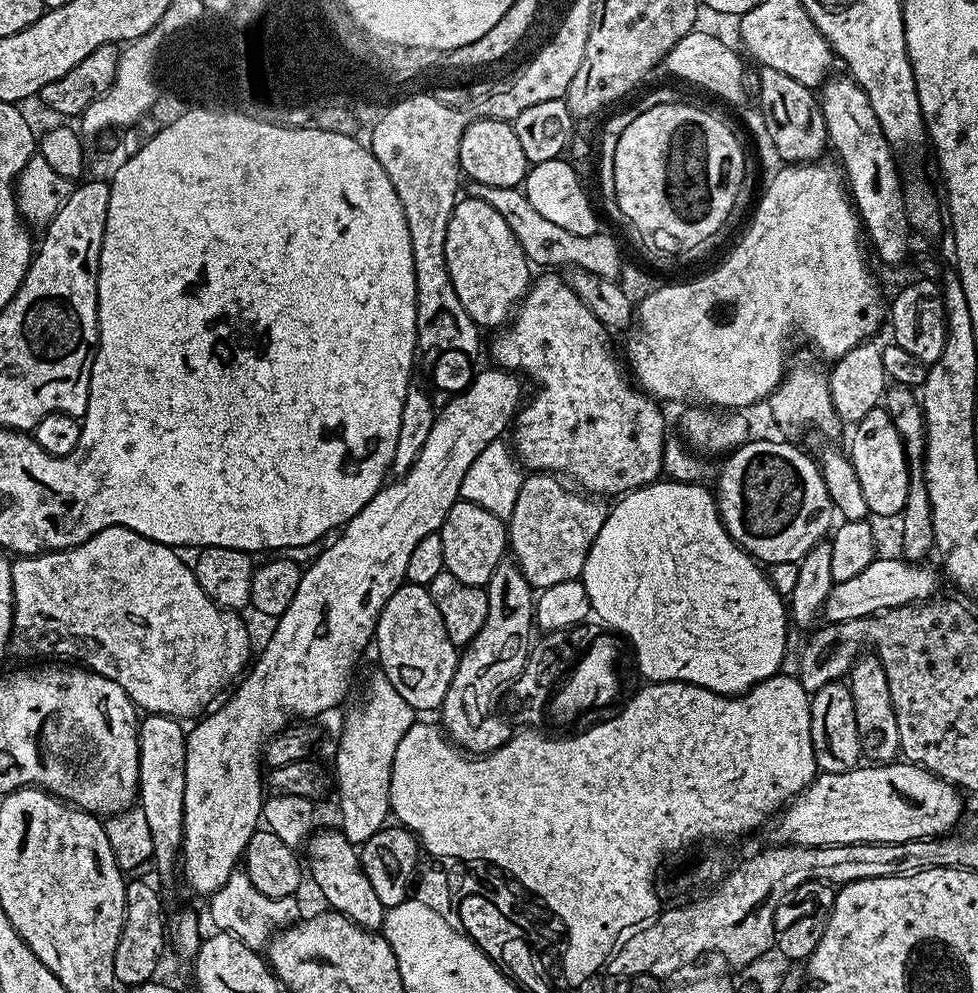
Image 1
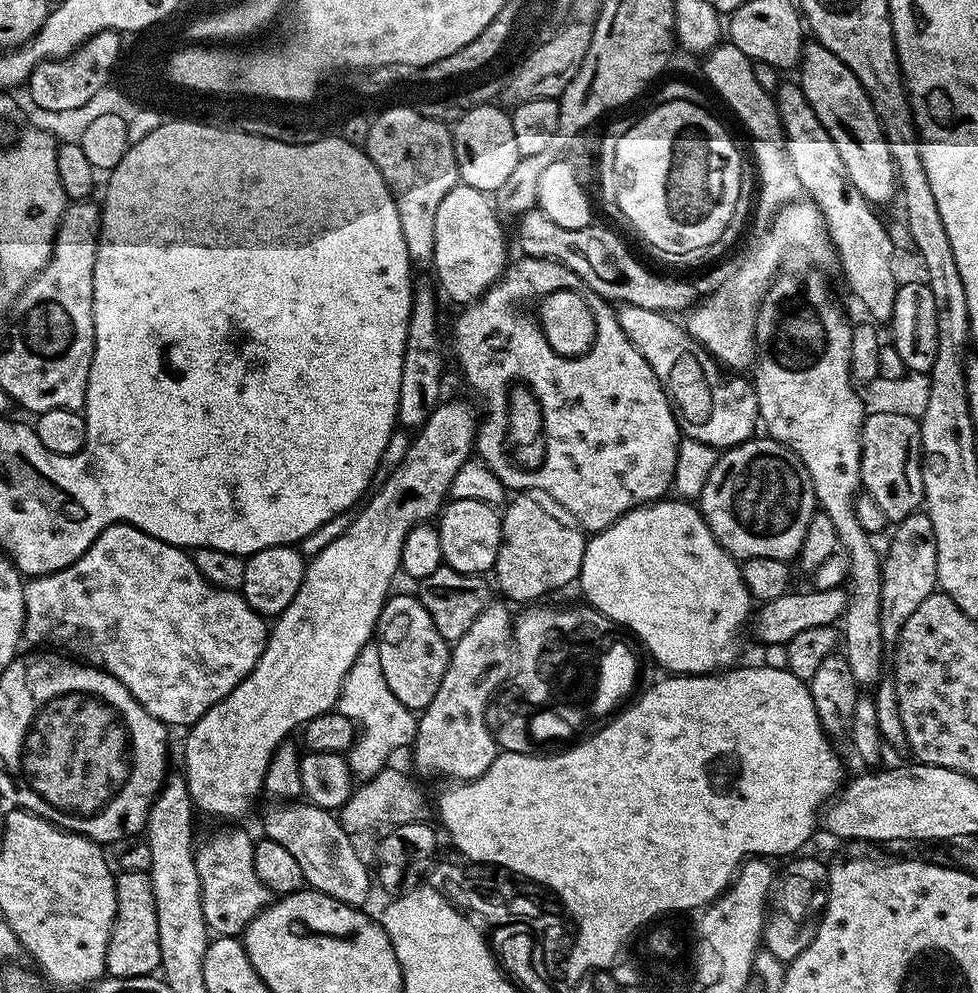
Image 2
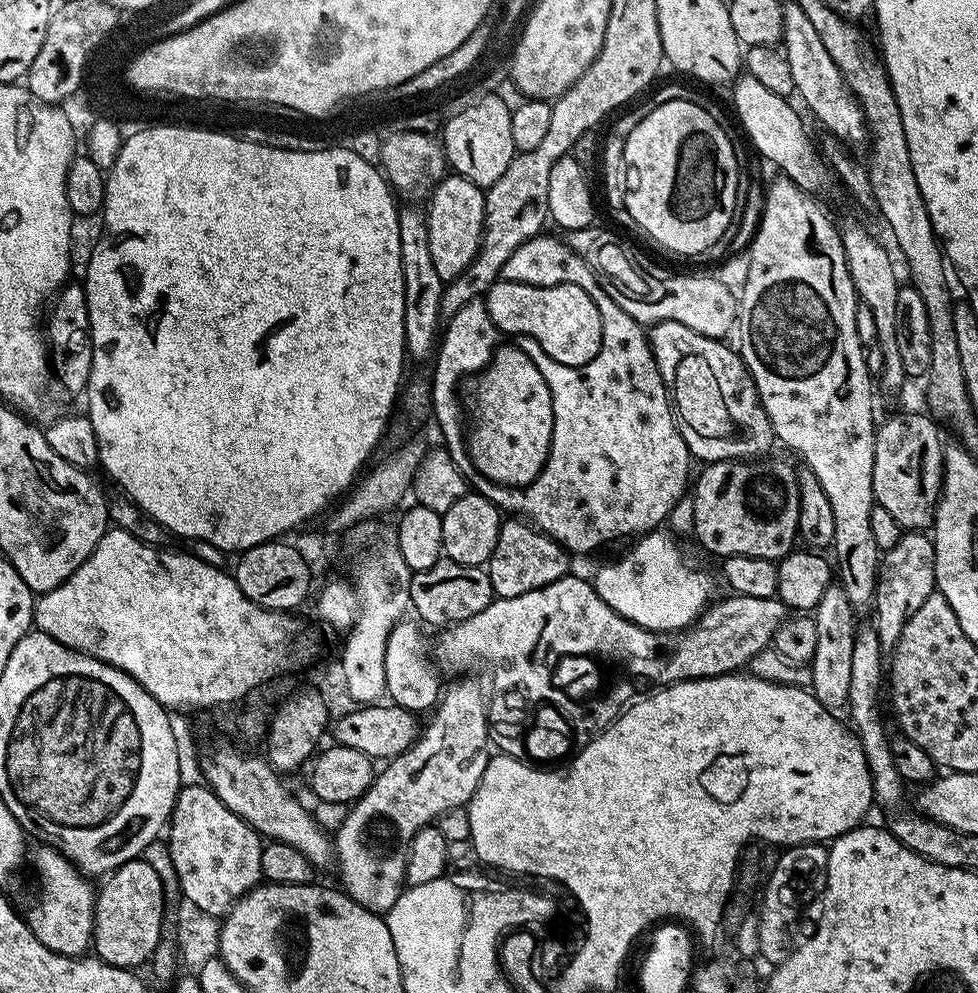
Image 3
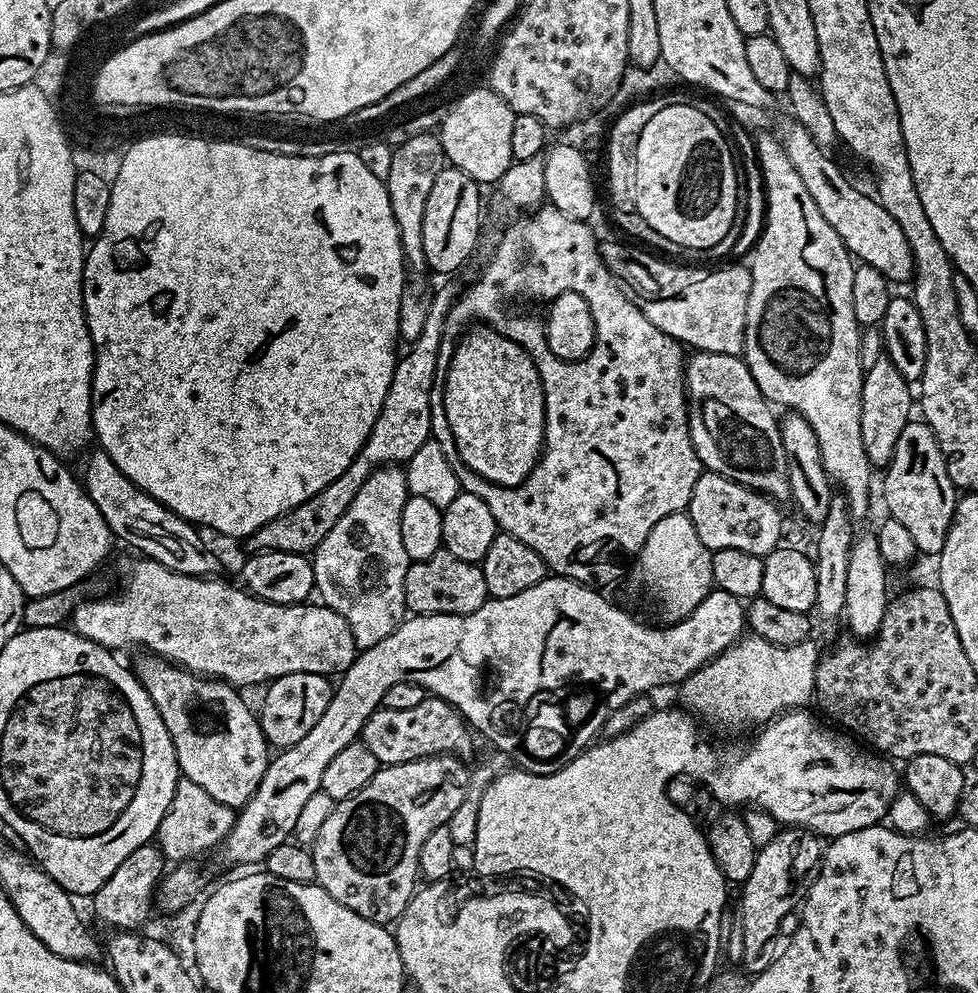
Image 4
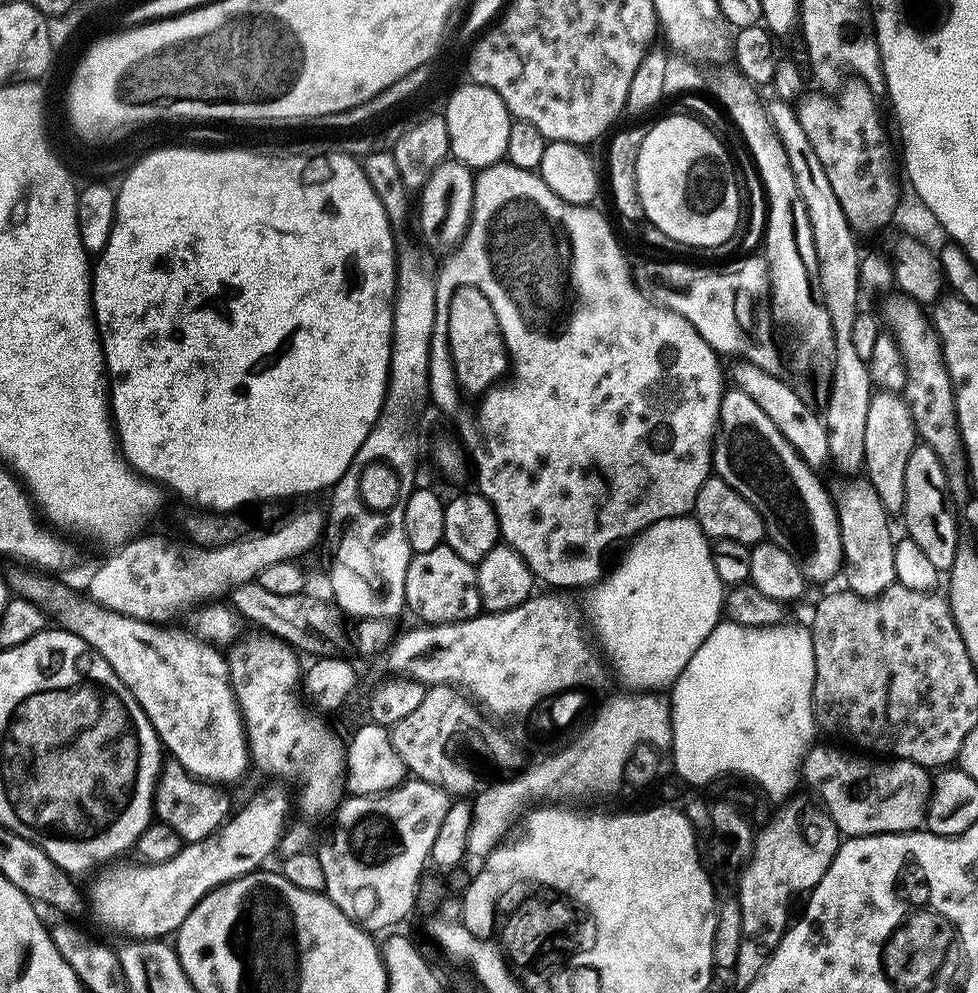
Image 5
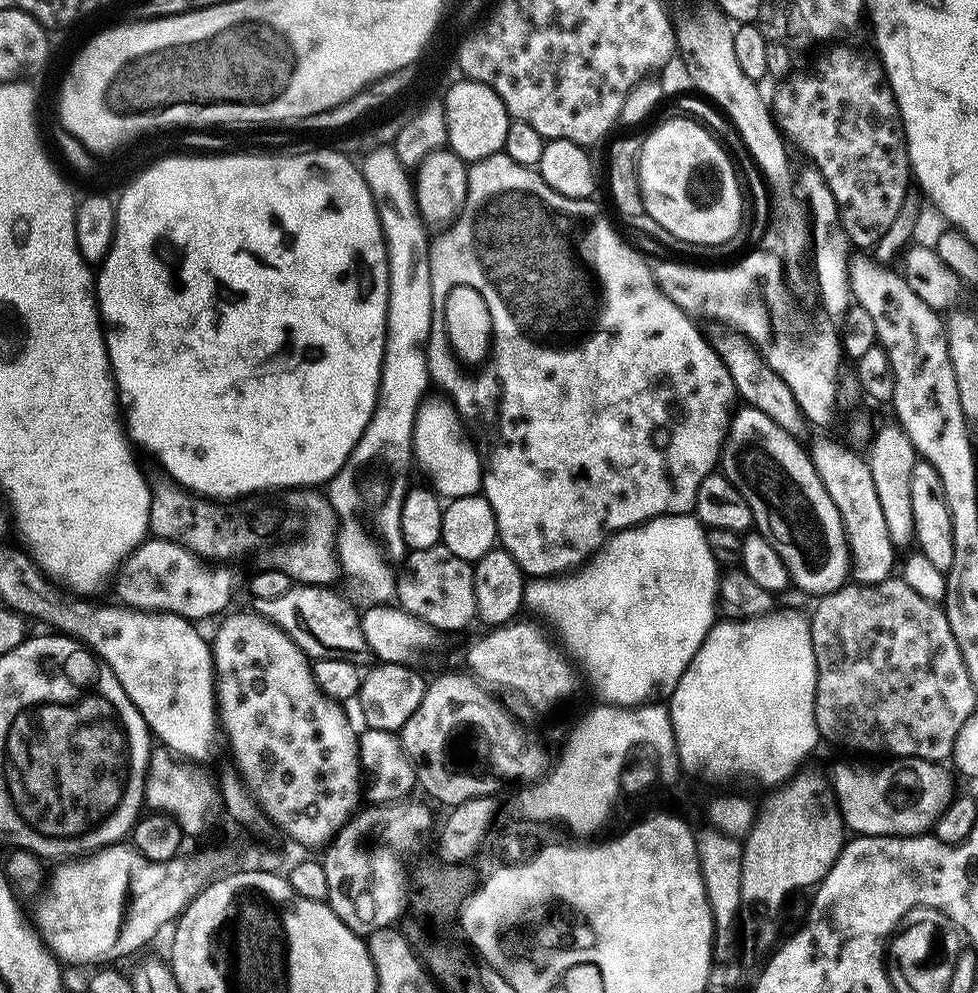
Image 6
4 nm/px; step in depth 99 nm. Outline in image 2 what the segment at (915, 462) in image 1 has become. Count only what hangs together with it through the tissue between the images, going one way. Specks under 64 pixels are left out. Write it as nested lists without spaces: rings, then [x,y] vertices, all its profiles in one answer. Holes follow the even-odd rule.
[[[927,511],[902,518],[891,532],[892,541],[888,544],[888,553],[883,553],[880,570],[880,621],[882,642],[886,646],[899,645],[904,626],[916,615],[918,606],[938,588],[938,542],[934,538],[934,522],[930,522]]]

